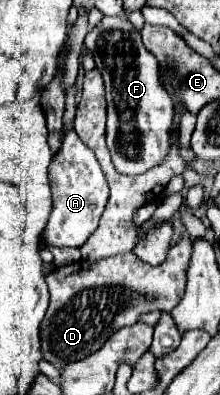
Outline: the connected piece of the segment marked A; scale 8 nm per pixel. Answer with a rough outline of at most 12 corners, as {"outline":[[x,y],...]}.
{"outline":[[70,123],[50,163],[44,243],[82,247],[106,177]]}

